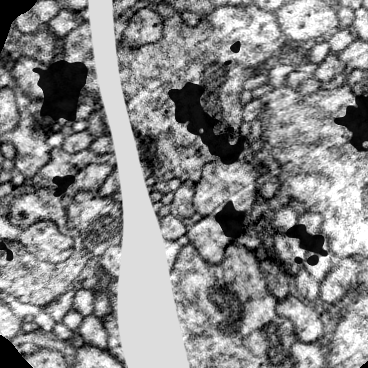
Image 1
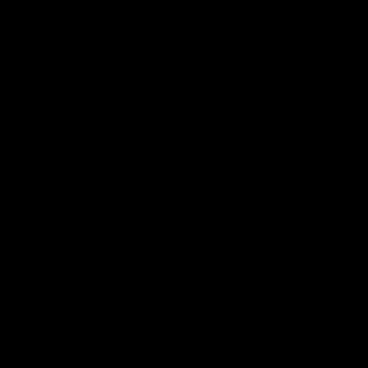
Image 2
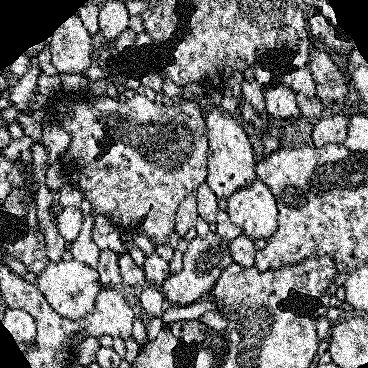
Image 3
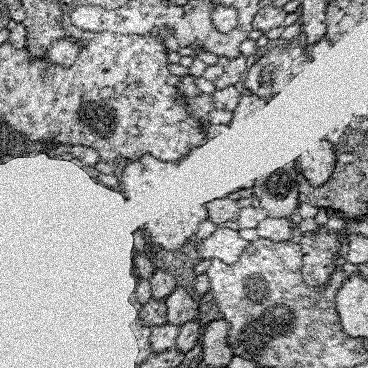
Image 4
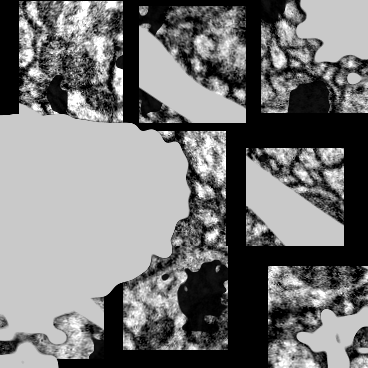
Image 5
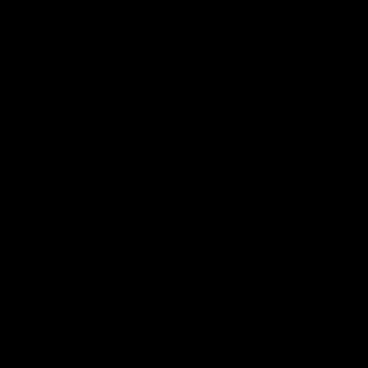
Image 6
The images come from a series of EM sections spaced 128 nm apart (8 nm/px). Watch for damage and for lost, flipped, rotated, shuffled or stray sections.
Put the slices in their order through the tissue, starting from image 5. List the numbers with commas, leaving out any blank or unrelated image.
5, 3, 1, 4

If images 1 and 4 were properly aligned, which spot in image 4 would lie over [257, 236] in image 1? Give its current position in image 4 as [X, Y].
[188, 280]

